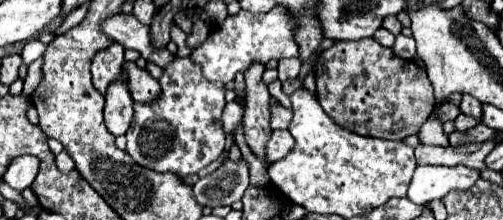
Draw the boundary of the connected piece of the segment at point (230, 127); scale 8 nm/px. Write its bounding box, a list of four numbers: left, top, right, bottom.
[222,101,244,139]

